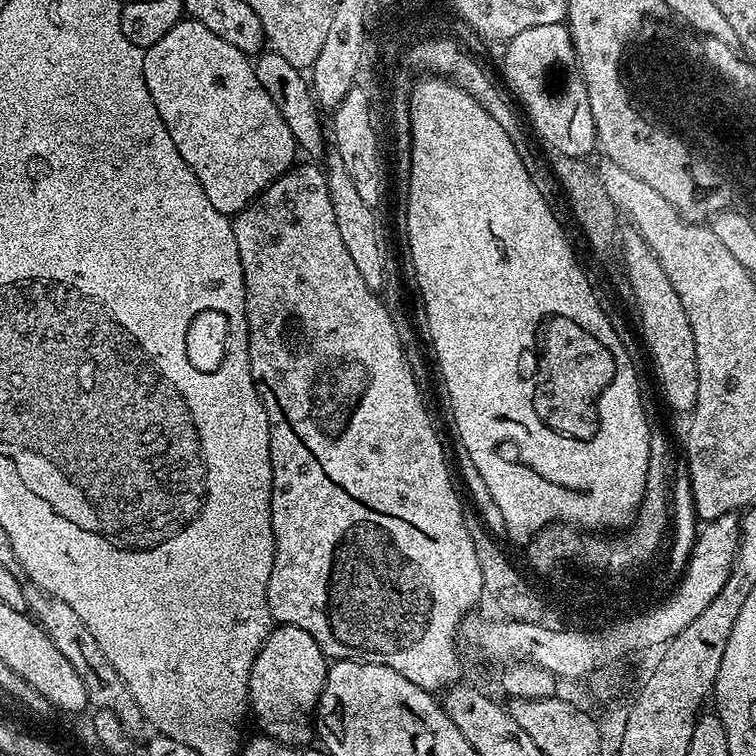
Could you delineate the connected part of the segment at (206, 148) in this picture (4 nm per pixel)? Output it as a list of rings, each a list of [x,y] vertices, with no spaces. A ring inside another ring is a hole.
[[[181,19],[168,34],[150,45],[144,52],[144,77],[150,98],[154,98],[154,106],[158,106],[158,114],[170,138],[174,138],[174,146],[178,146],[178,154],[182,154],[188,169],[198,178],[214,210],[223,216],[235,217],[297,163],[294,134],[290,134],[286,118],[278,114],[278,106],[270,102],[270,94],[262,90],[253,61],[230,46],[230,42],[218,38],[201,20]]]

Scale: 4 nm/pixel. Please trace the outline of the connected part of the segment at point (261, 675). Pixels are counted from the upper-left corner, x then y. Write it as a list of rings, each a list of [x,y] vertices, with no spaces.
[[[298,626],[273,627],[252,667],[248,683],[250,712],[260,723],[259,731],[279,744],[304,746],[314,736],[314,717],[320,691],[330,667],[324,651]]]

